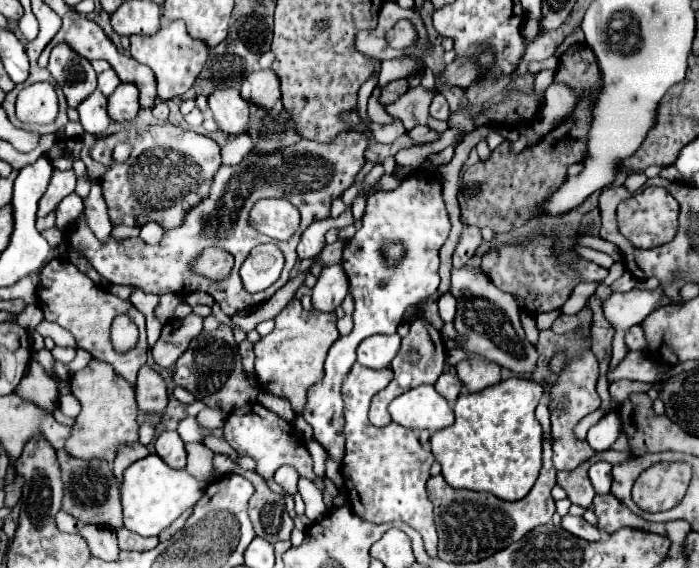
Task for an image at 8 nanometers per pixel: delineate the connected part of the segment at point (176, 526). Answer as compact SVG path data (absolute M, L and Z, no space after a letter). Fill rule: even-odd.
M189 509L189 511L185 511L185 513L183 513L179 519L175 519L175 521L169 525L169 527L167 527L167 529L165 529L165 531L163 531L159 537L163 537L163 539L167 541L167 539L169 539L173 533L177 533L177 531L179 531L179 529L185 525L185 521L187 521L187 517L189 517L191 513L193 513L191 509Z

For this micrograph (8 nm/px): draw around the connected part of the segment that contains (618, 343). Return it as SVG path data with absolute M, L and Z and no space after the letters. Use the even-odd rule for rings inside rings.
M631 289L627 293L611 293L605 301L601 301L605 319L613 325L613 359L611 359L609 370L615 369L615 365L625 357L625 331L631 325L639 325L655 307L655 303L663 297L663 289L657 291L639 291Z

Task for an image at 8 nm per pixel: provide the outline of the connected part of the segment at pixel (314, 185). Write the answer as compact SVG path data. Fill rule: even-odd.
M343 131L337 135L333 143L313 143L311 139L301 139L295 145L289 145L287 149L273 151L269 155L257 155L257 151L249 151L249 155L239 165L223 165L211 187L211 195L199 203L195 209L191 209L185 217L185 223L177 229L171 229L163 235L159 245L145 245L141 239L125 239L123 245L109 239L107 245L101 245L91 229L85 223L85 217L81 215L71 233L69 239L73 245L77 245L83 255L87 255L89 263L95 267L97 273L101 273L109 283L115 285L133 285L139 287L145 293L163 295L163 293L181 293L189 295L193 291L205 291L209 293L223 309L225 315L235 315L237 311L243 311L249 305L257 305L263 299L273 297L273 293L289 281L289 273L293 265L297 263L295 247L299 243L301 233L319 219L329 217L331 201L337 199L345 189L349 189L355 181L355 175L365 163L365 149L369 147L369 139L363 131ZM259 199L289 199L299 213L301 213L301 227L289 241L277 241L277 247L285 255L285 267L283 273L269 290L259 293L247 293L243 289L243 283L239 279L239 267L245 261L247 253L259 245L259 243L273 243L269 237L259 235L253 227L249 227L249 211ZM209 245L223 247L235 255L235 267L231 275L221 281L209 281L205 277L193 275L189 271L189 263L197 257L197 253Z

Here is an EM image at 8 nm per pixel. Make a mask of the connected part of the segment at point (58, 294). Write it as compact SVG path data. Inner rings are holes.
M53 259L51 263L47 263L45 269L41 271L37 299L45 313L45 321L53 321L53 323L61 325L63 329L67 329L75 337L77 347L89 351L95 359L111 363L113 369L121 377L125 377L129 383L135 383L139 367L147 361L147 337L145 337L145 315L141 311L137 311L131 301L123 301L123 299L115 297L107 289L95 285L75 265L71 265L69 261L59 261L59 259ZM117 315L129 315L133 319L133 323L137 323L137 329L139 329L137 347L129 349L127 353L115 351L111 345L111 339L109 339L109 327Z

